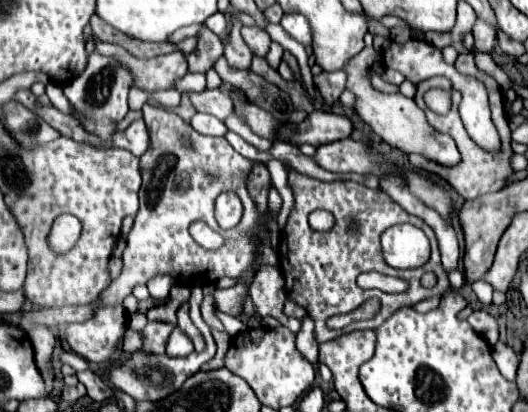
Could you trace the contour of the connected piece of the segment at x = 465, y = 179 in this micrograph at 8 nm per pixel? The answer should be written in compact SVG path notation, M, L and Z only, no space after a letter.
M460 53L458 59L456 59L456 63L454 63L454 67L456 67L456 71L462 73L462 75L472 75L472 77L476 77L478 81L484 81L484 87L488 89L490 109L492 109L492 121L494 121L494 125L496 125L496 131L500 133L500 157L492 157L492 153L484 153L484 149L480 149L480 145L476 145L476 143L468 137L468 133L466 133L466 129L464 129L464 123L462 123L462 119L460 119L460 113L458 113L460 91L454 91L454 93L452 93L452 111L450 111L448 115L436 115L436 113L432 113L432 111L426 107L422 95L424 95L430 87L448 87L448 85L450 85L448 79L444 79L444 77L430 77L430 79L420 81L420 83L416 85L414 101L416 101L416 105L426 113L426 119L428 119L428 123L430 123L432 127L436 127L436 129L442 131L442 133L450 133L450 135L454 137L454 141L456 141L456 145L458 145L458 151L462 151L462 161L460 161L460 165L456 165L456 167L442 167L442 165L438 165L438 163L432 163L432 161L420 157L420 155L410 155L408 161L410 161L410 165L412 165L414 169L424 169L424 171L428 171L428 173L440 173L440 177L444 177L444 181L448 181L448 185L450 185L460 197L464 197L464 199L474 199L474 197L484 195L484 193L500 191L500 189L506 185L506 177L512 175L512 167L510 167L510 155L512 155L512 147L510 147L510 127L508 127L506 109L504 109L504 95L502 95L502 89L500 89L500 85L498 85L490 75L482 73L482 71L476 67L474 55L472 55L472 53Z

